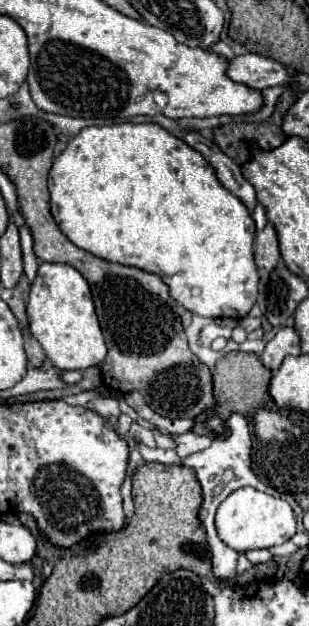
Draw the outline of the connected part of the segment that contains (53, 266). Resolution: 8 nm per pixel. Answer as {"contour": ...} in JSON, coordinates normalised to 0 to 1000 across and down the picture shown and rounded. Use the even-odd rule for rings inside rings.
{"contour":[[[136,420],[104,452],[84,494],[97,529],[175,586],[201,593],[272,593],[343,573],[343,551],[304,500],[291,458],[239,427],[201,420]]]}

